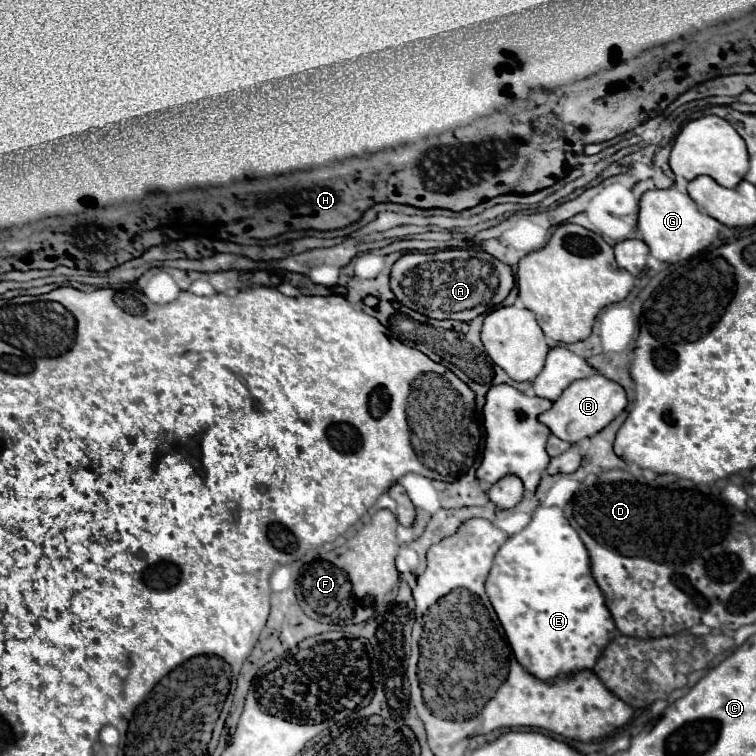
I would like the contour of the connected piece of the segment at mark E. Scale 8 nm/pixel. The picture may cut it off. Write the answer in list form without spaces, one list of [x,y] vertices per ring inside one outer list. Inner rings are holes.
[[[538,507],[532,515],[532,521],[528,513],[512,513],[510,517],[496,521],[496,525],[512,537],[494,557],[494,565],[486,581],[486,593],[506,631],[516,659],[530,673],[544,681],[550,681],[562,673],[592,669],[604,645],[616,637],[616,625],[604,605],[602,591],[592,579],[590,557],[582,539],[570,527],[560,507]]]

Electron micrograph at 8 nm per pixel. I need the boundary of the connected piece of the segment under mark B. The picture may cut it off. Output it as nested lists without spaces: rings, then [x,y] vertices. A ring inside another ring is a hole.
[[[596,373],[586,379],[578,379],[566,387],[566,391],[554,401],[552,409],[542,413],[538,419],[544,423],[556,437],[568,441],[568,443],[578,443],[586,437],[596,435],[602,431],[616,415],[620,415],[628,405],[626,391],[620,383]]]

